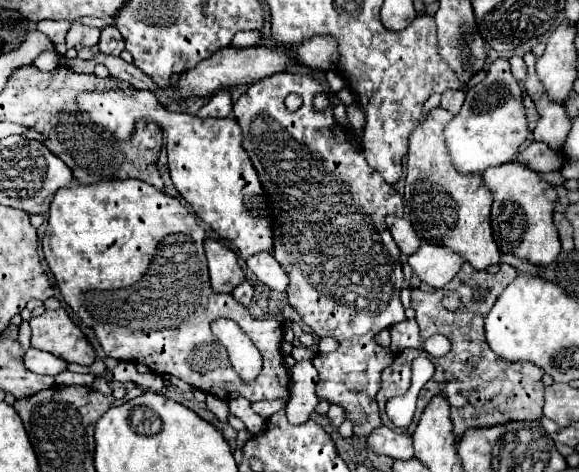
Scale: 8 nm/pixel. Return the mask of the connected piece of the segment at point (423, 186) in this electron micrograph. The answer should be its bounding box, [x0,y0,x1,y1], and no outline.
[403,107,499,271]

